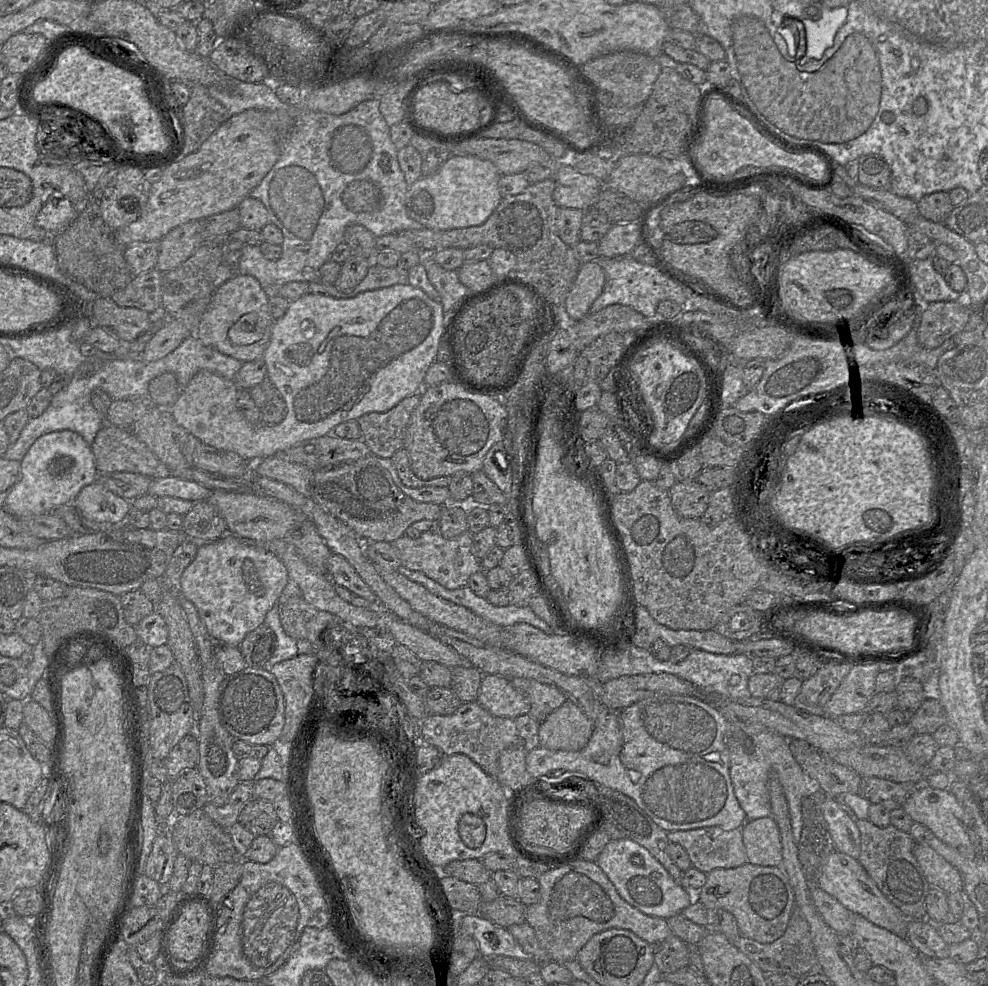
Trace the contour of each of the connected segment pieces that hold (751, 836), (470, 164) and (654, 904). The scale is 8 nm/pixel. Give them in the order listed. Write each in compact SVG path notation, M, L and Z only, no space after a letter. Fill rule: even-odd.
M772 816L747 820L741 827L741 833L748 863L781 866L781 836Z
M451 155L437 172L409 186L406 211L413 220L432 230L482 225L503 197L499 189L500 177L499 170L489 160L472 155Z
M622 838L610 840L595 860L619 895L642 913L668 919L694 902L694 894L668 873L663 865L637 842Z

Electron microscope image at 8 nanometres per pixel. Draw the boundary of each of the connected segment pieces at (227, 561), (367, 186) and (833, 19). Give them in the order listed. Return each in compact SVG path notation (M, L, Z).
M231 533L216 541L199 544L195 558L180 578L181 593L196 607L210 637L231 647L239 647L246 634L264 622L267 612L277 602L288 581L286 567L276 555L262 545Z
M372 180L354 181L343 192L343 202L354 212L373 212L381 207L380 189Z
M842 13L826 14L819 20L802 20L806 33L807 58L821 59L824 52L833 44L834 37L841 27Z

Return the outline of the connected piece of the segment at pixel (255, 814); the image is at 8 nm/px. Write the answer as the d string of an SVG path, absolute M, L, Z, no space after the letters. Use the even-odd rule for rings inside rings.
M252 798L241 809L238 822L254 836L270 835L279 821L273 801Z

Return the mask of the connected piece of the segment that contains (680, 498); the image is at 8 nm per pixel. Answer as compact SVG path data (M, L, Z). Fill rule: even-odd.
M677 481L669 495L675 511L685 518L700 518L709 506L710 492L698 481Z

